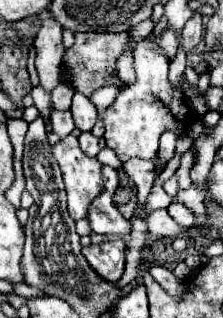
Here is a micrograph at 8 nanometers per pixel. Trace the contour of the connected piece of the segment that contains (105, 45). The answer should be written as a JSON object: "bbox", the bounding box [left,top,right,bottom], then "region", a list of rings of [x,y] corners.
{"bbox":[62,32,136,98],"region":[[[82,32],[82,34],[74,34],[74,44],[64,52],[62,58],[62,66],[66,68],[68,76],[66,82],[78,90],[80,94],[84,94],[86,98],[90,98],[98,88],[102,88],[106,84],[106,78],[110,74],[116,76],[116,62],[118,58],[130,48],[134,50],[136,42],[132,42],[130,32],[122,32],[122,34],[106,34],[106,32]]]}

